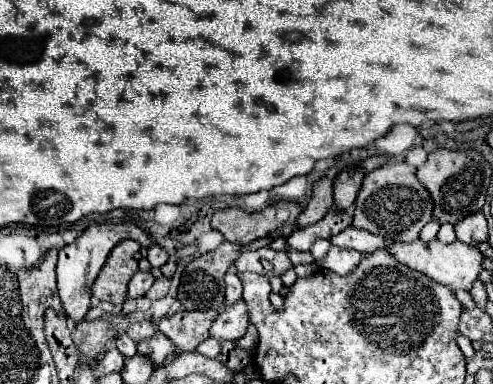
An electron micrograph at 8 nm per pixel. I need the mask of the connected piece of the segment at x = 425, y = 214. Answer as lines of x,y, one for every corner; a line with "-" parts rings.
394,162
366,174
362,190
356,198
354,226
366,228
372,234
382,234
386,240
414,242
420,236
420,230
432,220
432,212
434,200
416,178
416,168
408,162

